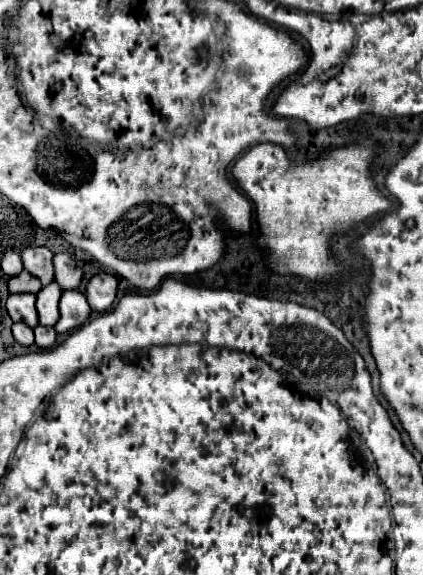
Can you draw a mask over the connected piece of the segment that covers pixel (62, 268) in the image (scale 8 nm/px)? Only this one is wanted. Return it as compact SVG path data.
M57 253L55 255L55 281L61 289L79 289L83 279L83 269L75 263L75 259L69 253Z

